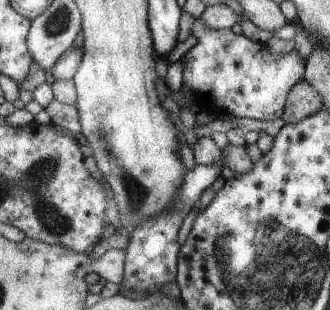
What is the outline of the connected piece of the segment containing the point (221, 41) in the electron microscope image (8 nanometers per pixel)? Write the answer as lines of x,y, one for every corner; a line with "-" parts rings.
199,19
191,24
191,32
197,38
197,44
180,61
185,84
195,94
197,107
202,107
213,117
227,112
251,120
282,118
290,90
305,80
306,60
297,50
273,54
266,43
253,42
243,34
238,35
232,28
209,28

